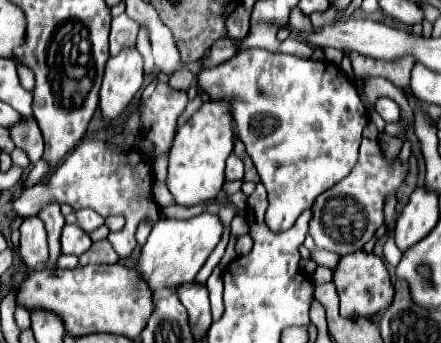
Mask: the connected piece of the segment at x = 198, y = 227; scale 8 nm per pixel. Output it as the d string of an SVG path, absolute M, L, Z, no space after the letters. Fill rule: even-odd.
M208 212L188 220L160 220L152 228L148 242L142 246L138 260L138 274L146 280L152 294L158 294L160 290L174 290L180 284L192 282L214 246L220 242L222 230L220 218Z

